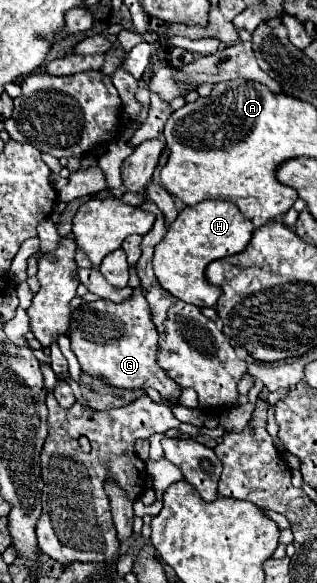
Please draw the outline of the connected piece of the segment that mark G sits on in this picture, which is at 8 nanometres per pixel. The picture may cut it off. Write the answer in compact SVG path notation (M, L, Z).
M137 288L137 292L121 304L115 304L111 300L81 302L81 306L71 314L69 338L71 350L75 352L81 370L91 378L101 380L105 386L121 390L153 388L173 404L179 402L181 386L175 380L169 380L169 376L165 376L165 370L157 364L159 332L153 324L149 304L141 288Z

